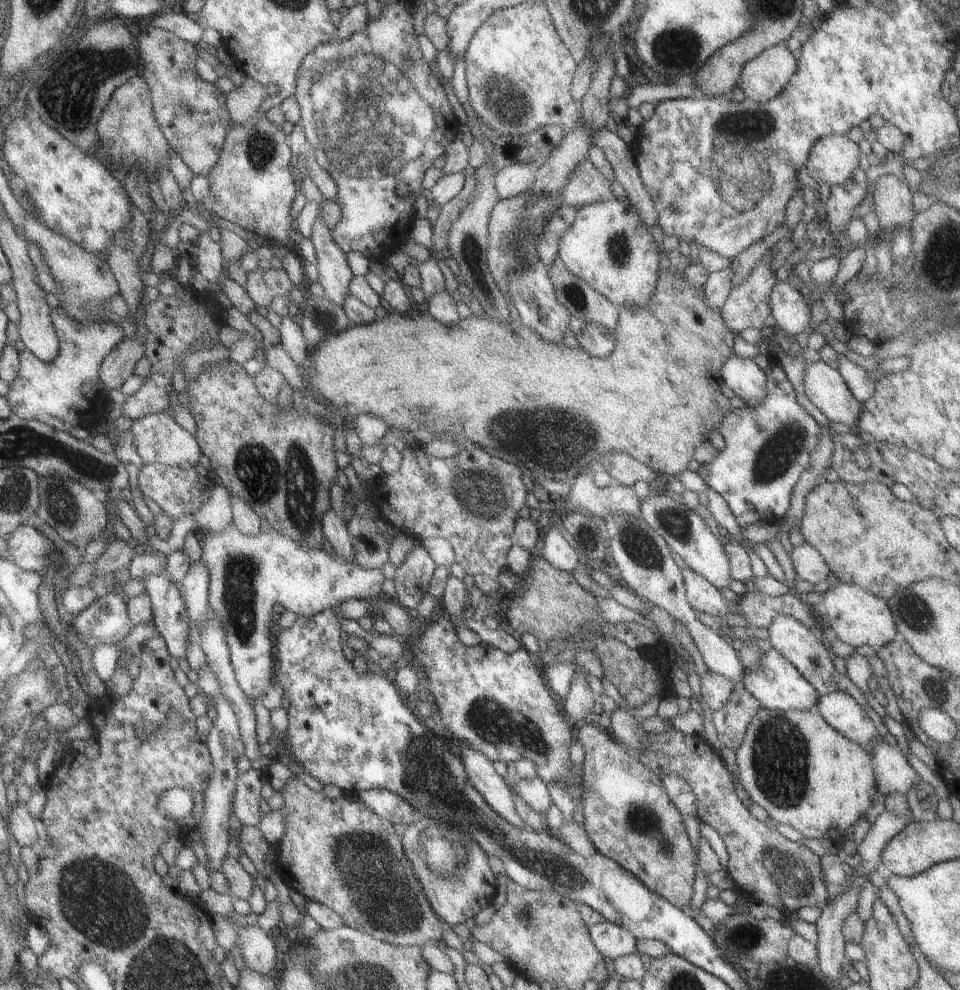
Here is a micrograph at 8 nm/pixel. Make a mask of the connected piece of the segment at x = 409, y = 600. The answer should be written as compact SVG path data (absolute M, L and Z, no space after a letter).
M419 544L406 554L403 562L395 567L393 598L403 608L415 608L419 599L427 592L435 564Z

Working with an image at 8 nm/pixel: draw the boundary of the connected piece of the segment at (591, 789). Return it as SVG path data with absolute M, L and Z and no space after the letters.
M596 724L575 726L574 742L581 744L583 749L582 795L577 804L583 816L582 827L592 847L624 868L645 888L664 898L671 906L683 910L691 898L697 858L687 839L681 815L671 804L660 778Z

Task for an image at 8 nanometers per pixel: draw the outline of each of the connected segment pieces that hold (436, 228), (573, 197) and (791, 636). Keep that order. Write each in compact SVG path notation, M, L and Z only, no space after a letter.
M474 172L464 175L464 183L461 190L448 200L445 204L434 207L432 210L431 226L432 226L432 243L433 253L430 256L435 256L436 250L446 248L446 236L451 223L457 218L457 215L463 207L468 203L469 197L472 195L476 180Z
M587 156L571 171L570 178L559 192L563 204L575 208L616 199L611 191L610 182L593 167Z
M787 615L774 616L767 630L772 648L775 649L784 660L788 660L819 695L825 695L833 691L847 693L853 700L856 700L870 716L870 719L874 722L877 734L887 738L887 730L882 724L879 715L869 707L862 693L848 679L848 676L845 673L839 673L837 669L833 667L831 663L832 657L819 640L816 632L813 632L809 627L806 627L804 624Z

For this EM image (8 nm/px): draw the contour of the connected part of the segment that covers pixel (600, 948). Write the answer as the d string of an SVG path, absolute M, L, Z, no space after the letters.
M603 920L587 928L591 944L608 963L615 957L636 952L637 939L619 925Z

